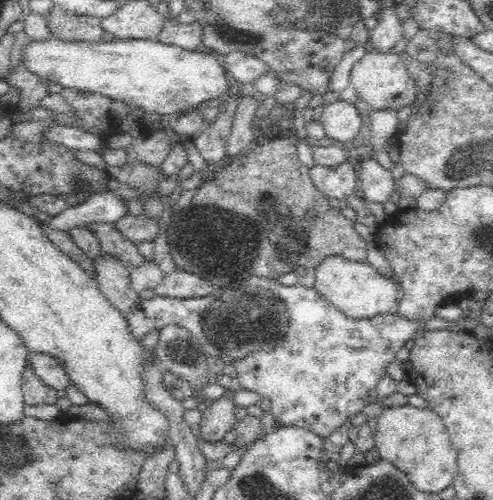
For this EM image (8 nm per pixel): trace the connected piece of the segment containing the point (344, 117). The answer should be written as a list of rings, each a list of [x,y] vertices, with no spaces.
[[[339,99],[323,107],[320,122],[329,138],[337,144],[357,139],[361,130],[361,108]]]

